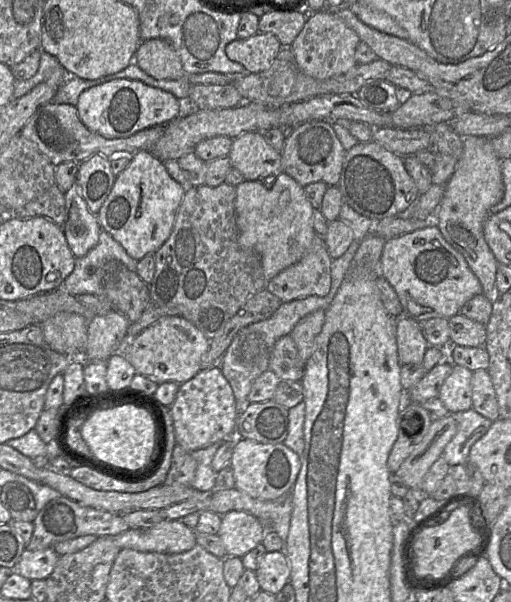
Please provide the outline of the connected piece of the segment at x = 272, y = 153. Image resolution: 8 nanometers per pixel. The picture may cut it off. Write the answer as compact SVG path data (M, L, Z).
M246 132L234 138L228 157L232 167L237 169L245 180L265 179L263 183L267 188L276 181L279 174L283 173L282 152L277 152L265 141L263 132Z

